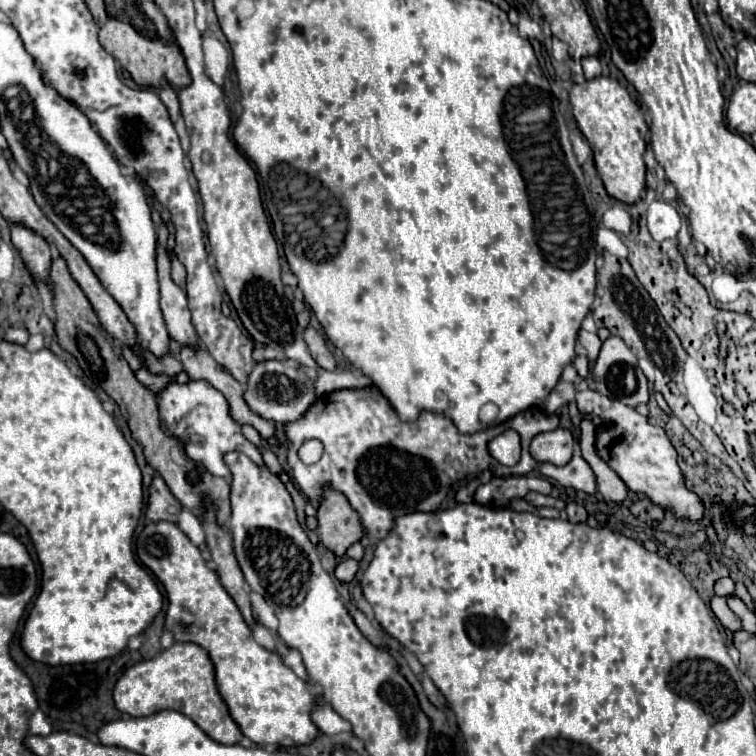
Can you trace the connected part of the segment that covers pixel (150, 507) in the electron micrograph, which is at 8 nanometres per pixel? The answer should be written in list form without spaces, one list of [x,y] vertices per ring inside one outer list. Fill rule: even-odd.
[[[155,475],[149,487],[149,503],[147,503],[145,517],[149,521],[173,521],[175,523],[181,509],[183,509],[181,503],[173,497],[165,481],[159,475]],[[171,507],[175,507],[175,511],[171,511]]]

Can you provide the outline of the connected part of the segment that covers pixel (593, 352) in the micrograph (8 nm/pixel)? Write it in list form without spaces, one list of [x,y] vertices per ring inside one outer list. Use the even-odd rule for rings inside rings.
[[[581,329],[581,331],[579,331],[579,343],[587,349],[587,357],[589,357],[591,361],[595,361],[597,355],[599,355],[599,349],[601,349],[601,339],[599,339],[599,335]]]

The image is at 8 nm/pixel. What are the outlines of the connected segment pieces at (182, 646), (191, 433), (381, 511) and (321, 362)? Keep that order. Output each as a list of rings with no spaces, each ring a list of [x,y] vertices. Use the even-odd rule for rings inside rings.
[[[175,643],[157,657],[131,665],[115,683],[113,699],[115,707],[131,717],[145,717],[163,709],[181,711],[183,715],[189,715],[189,719],[193,719],[193,723],[197,723],[211,739],[217,739],[217,743],[239,743],[243,737],[217,693],[215,671],[207,651],[195,643]]]
[[[187,381],[187,383],[171,383],[163,387],[157,397],[157,407],[159,407],[159,417],[169,435],[175,435],[185,443],[185,453],[197,463],[203,463],[209,473],[217,477],[227,477],[229,471],[223,463],[223,453],[227,451],[241,451],[245,453],[253,463],[261,465],[263,457],[259,449],[243,435],[241,425],[235,423],[229,417],[227,401],[225,397],[213,389],[205,381]]]
[[[371,385],[365,389],[341,389],[319,397],[319,401],[315,401],[301,419],[297,419],[295,423],[285,423],[283,431],[287,441],[291,443],[287,453],[289,465],[293,469],[293,479],[301,487],[303,495],[317,499],[321,495],[321,487],[329,483],[333,489],[345,493],[351,507],[361,515],[367,533],[375,539],[383,539],[391,531],[395,517],[407,515],[409,511],[435,511],[447,497],[451,483],[461,479],[465,471],[485,471],[497,465],[499,477],[531,473],[535,469],[535,459],[529,455],[529,439],[533,439],[537,433],[553,431],[557,427],[559,413],[547,415],[539,407],[531,407],[515,415],[513,419],[507,419],[505,423],[491,425],[473,435],[461,435],[447,415],[435,411],[421,411],[417,421],[405,423],[397,417],[385,395],[381,395],[381,391]],[[509,427],[521,433],[523,455],[515,467],[503,467],[501,463],[491,459],[487,451],[487,441]],[[305,439],[319,439],[325,445],[323,457],[313,465],[305,465],[297,457],[297,449]]]
[[[307,327],[305,329],[305,341],[307,341],[309,351],[311,351],[313,359],[317,361],[317,365],[323,367],[325,371],[335,371],[335,359],[331,355],[331,351],[327,349],[323,335],[319,331],[315,331],[313,327]]]

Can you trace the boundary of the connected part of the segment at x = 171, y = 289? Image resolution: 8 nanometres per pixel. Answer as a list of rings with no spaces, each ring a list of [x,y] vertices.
[[[157,245],[157,273],[159,273],[161,311],[165,315],[165,325],[169,329],[169,335],[177,339],[181,345],[195,345],[197,333],[191,323],[191,313],[187,309],[187,295],[179,285],[173,283],[169,271],[171,263],[167,249]]]

